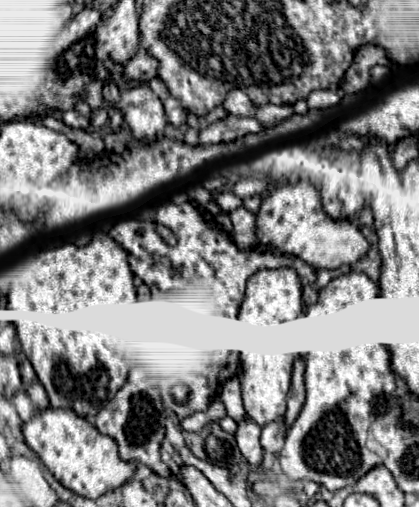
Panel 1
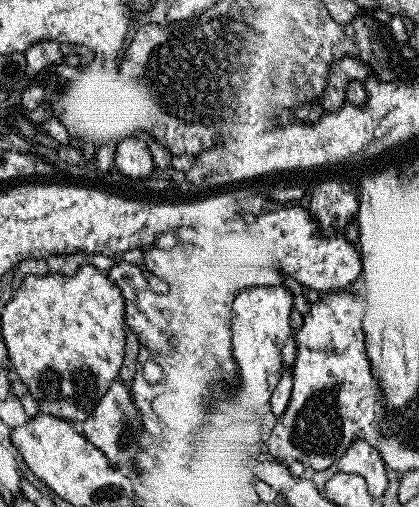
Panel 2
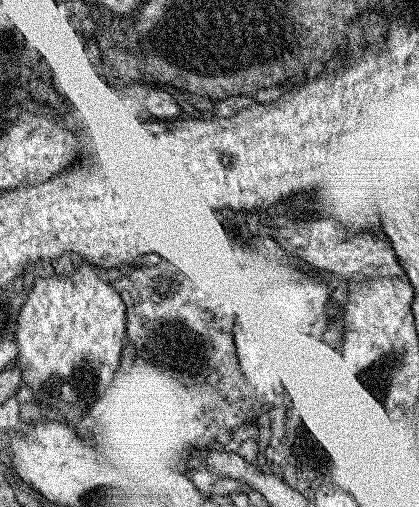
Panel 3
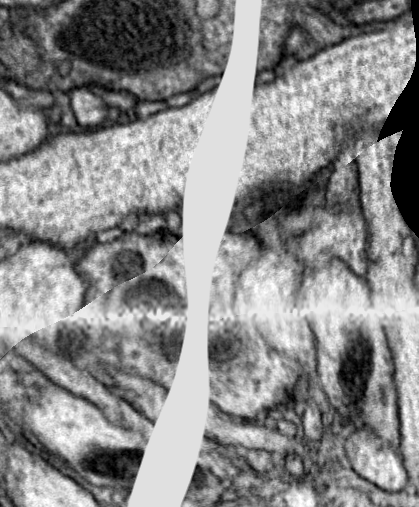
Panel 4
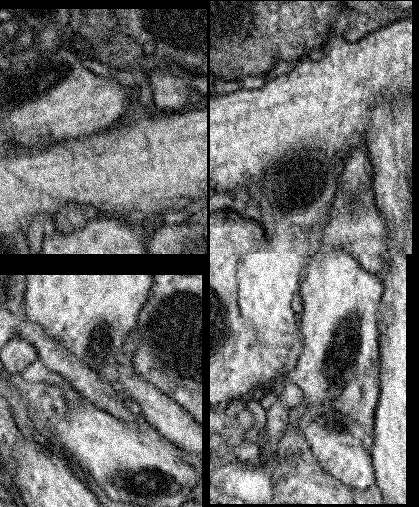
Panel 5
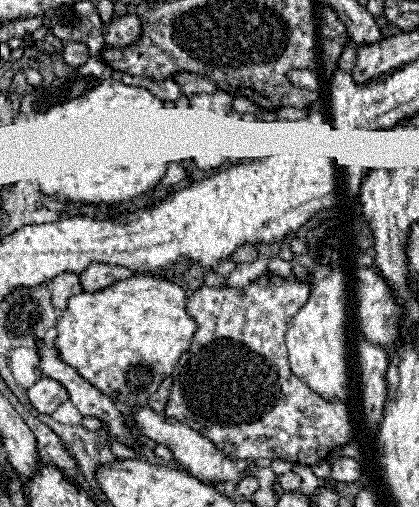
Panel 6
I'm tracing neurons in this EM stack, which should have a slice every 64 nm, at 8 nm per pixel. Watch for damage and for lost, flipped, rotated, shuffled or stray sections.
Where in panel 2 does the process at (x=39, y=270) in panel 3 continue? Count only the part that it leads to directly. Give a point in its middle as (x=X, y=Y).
(x=29, y=267)

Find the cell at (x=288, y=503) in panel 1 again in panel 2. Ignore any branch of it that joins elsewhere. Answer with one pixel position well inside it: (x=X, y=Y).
(x=266, y=493)

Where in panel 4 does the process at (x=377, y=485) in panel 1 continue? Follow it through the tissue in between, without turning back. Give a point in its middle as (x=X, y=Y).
(x=382, y=414)

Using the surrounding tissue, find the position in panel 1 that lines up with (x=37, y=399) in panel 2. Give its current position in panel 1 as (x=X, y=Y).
(x=53, y=389)

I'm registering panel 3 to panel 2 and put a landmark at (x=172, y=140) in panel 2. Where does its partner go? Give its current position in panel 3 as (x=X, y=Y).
(x=194, y=89)

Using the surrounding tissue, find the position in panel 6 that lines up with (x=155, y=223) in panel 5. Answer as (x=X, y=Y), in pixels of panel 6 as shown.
(x=194, y=285)

